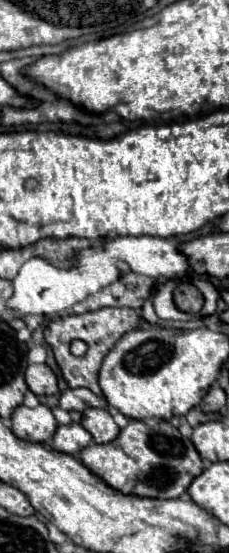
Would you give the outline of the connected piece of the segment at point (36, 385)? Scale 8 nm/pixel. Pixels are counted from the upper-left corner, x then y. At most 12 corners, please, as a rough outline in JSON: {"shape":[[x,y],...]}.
{"shape":[[28,365],[26,385],[34,395],[58,393],[48,365]]}

